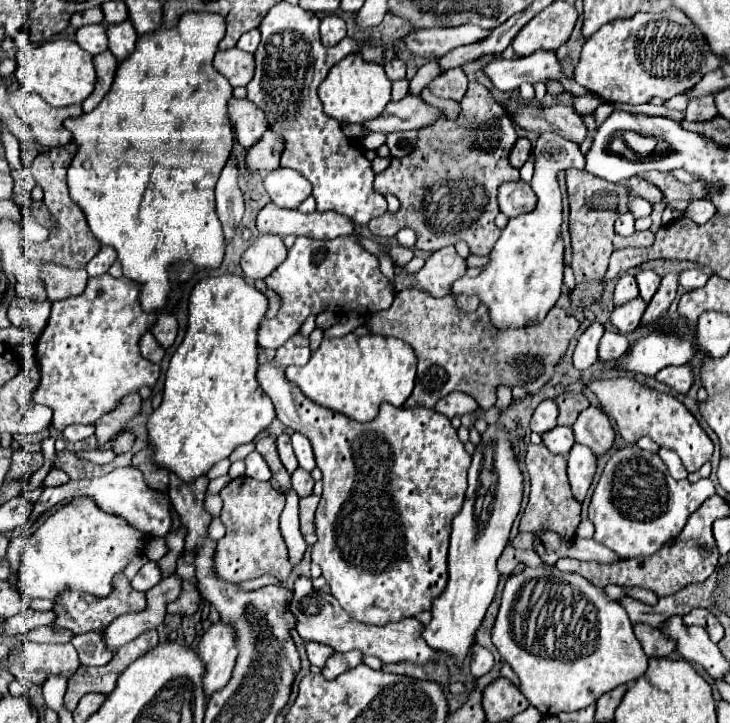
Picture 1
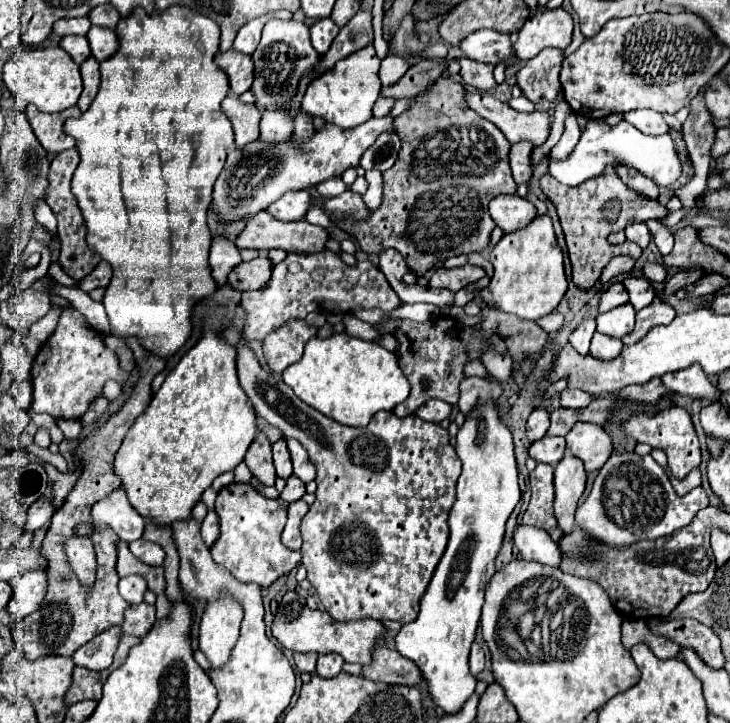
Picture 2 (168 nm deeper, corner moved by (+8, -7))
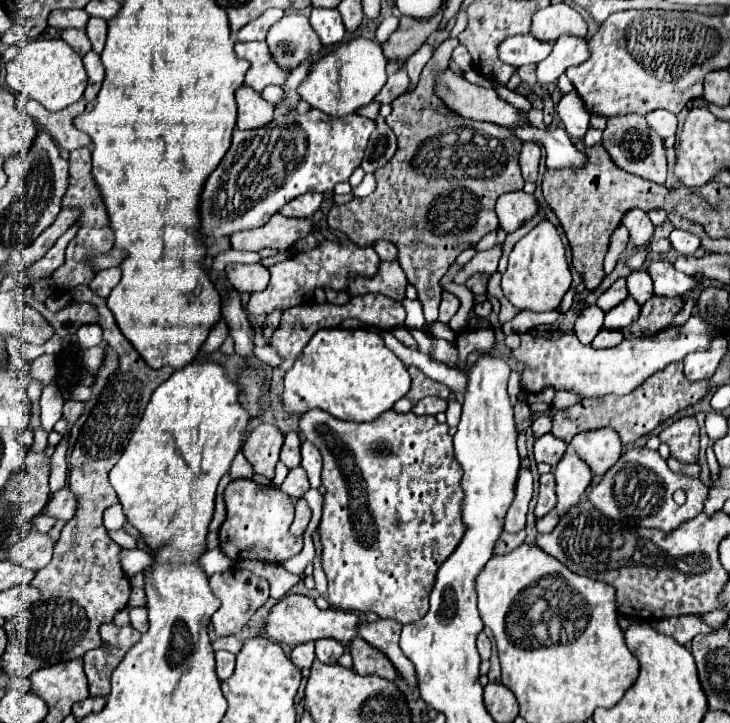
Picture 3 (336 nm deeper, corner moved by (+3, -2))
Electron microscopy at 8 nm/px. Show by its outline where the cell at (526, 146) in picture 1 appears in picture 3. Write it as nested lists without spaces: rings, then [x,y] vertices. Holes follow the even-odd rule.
[[[524,143],[520,153],[520,167],[524,181],[536,181],[538,177],[538,163],[540,163],[540,147],[538,143]]]

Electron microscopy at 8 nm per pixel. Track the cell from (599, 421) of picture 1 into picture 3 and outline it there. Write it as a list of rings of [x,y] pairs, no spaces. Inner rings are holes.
[[[614,429],[578,433],[570,445],[594,475],[604,475],[620,459],[622,453],[622,443]]]

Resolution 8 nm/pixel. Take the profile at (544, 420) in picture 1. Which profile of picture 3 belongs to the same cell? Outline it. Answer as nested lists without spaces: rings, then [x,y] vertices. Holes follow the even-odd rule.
[[[538,415],[532,423],[532,433],[538,439],[540,435],[546,435],[552,429],[552,419],[548,415]]]

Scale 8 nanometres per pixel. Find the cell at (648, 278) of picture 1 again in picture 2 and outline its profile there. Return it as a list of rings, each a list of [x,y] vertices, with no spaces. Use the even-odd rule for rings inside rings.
[[[629,276],[623,280],[627,292],[629,292],[629,302],[633,304],[635,310],[641,310],[645,306],[649,306],[653,302],[653,298],[657,296],[651,282],[647,278],[641,276]]]

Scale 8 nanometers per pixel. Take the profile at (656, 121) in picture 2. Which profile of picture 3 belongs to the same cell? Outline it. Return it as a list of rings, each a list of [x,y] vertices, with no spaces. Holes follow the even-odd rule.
[[[660,109],[652,111],[652,113],[646,115],[646,119],[652,125],[652,129],[658,131],[658,135],[662,139],[666,139],[666,137],[670,137],[670,135],[676,133],[676,115],[672,115],[668,111],[660,111]]]

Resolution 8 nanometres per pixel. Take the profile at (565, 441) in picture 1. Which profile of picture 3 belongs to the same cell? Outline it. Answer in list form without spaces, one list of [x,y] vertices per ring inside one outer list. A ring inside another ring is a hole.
[[[546,433],[542,435],[540,439],[536,439],[534,443],[534,457],[536,457],[536,463],[548,463],[548,465],[556,465],[562,455],[566,453],[566,447],[560,439],[556,439],[552,433]]]

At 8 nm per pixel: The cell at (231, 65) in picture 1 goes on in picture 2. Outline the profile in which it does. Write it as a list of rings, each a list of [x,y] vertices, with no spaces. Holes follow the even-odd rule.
[[[227,50],[227,52],[219,52],[215,56],[215,64],[227,74],[231,94],[239,96],[251,88],[251,82],[253,82],[251,56],[239,54],[237,50]]]

